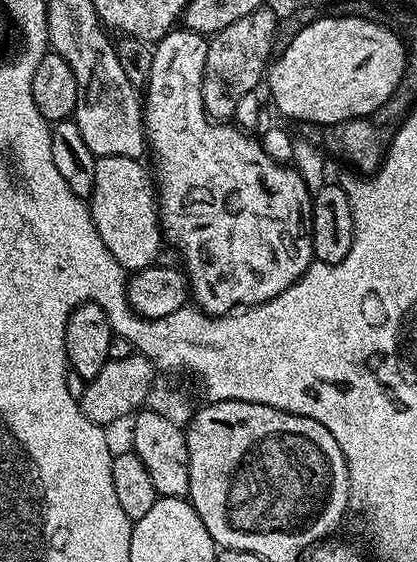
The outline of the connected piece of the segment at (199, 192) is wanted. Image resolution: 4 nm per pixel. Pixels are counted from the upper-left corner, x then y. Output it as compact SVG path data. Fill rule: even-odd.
M183 27L173 28L172 32L155 42L153 62L146 92L143 94L144 132L146 134L147 148L150 155L156 160L156 173L154 169L154 181L160 184L158 188L158 208L160 211L160 227L170 240L176 244L180 257L184 260L183 272L190 290L191 300L195 308L204 313L210 313L213 317L222 317L226 313L239 310L241 307L255 307L265 305L270 299L282 295L286 287L294 284L303 273L308 270L314 258L312 256L312 194L308 192L306 183L302 183L302 175L298 175L295 167L288 163L279 165L252 135L232 123L213 123L202 103L202 75L204 74L204 60L208 50L208 41L201 34Z

